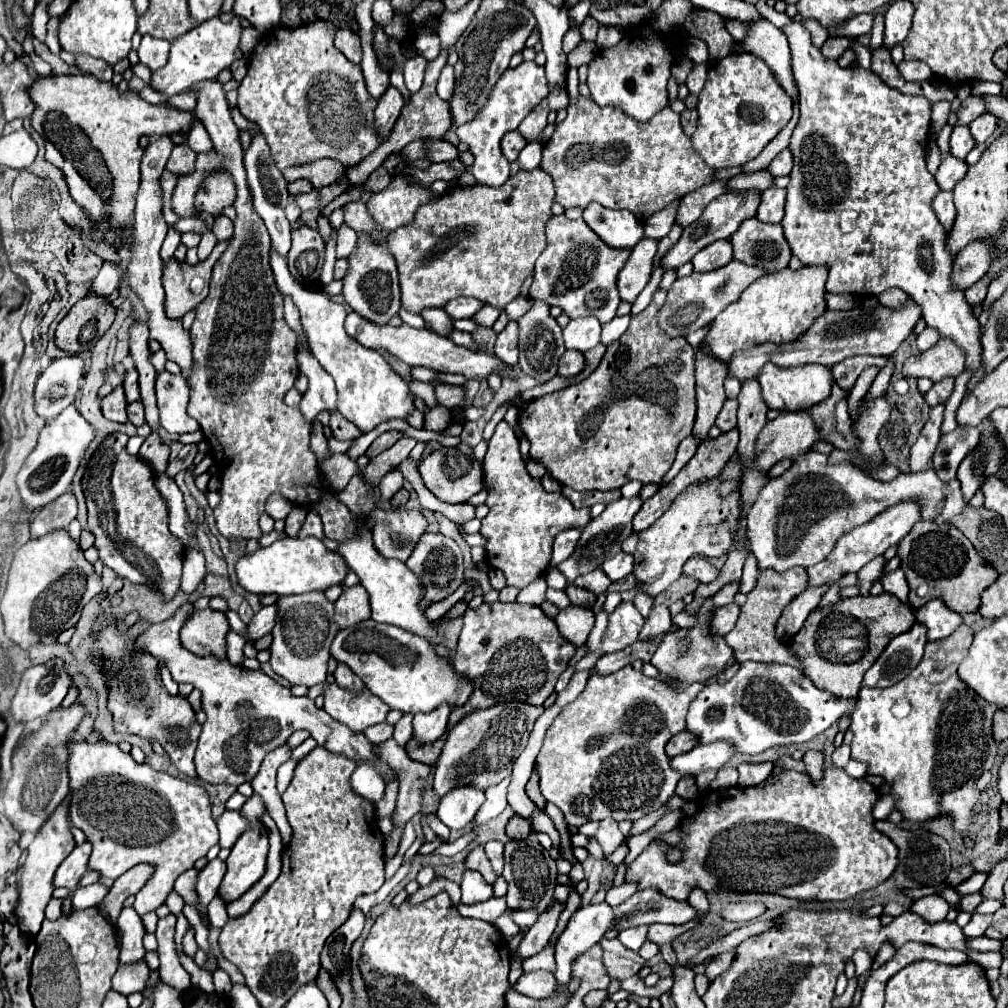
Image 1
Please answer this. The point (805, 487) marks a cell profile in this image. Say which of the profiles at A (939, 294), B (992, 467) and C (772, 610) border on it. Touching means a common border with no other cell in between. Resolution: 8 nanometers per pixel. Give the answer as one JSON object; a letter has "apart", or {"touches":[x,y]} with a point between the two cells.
{"A":"apart","B":{"touches":[961,490]},"C":{"touches":[783,570]}}

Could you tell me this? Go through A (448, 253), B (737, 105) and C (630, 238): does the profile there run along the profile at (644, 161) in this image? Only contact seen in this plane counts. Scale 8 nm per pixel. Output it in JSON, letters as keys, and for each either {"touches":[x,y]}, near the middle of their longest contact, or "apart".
{"A":{"touches":[551,179]},"B":{"touches":[700,155]},"C":{"touches":[615,209]}}

